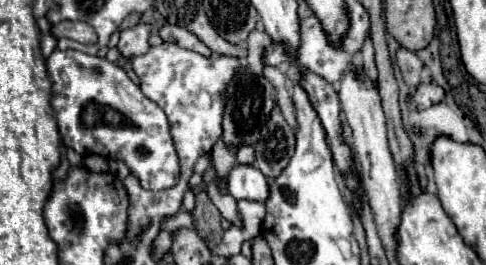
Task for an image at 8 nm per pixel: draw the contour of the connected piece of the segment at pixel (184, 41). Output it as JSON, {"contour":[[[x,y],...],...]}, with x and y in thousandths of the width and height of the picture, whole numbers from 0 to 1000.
{"contour":[[[340,91],[327,121],[327,136],[340,151],[340,158],[356,158],[356,166],[368,166],[385,189],[397,189],[414,211],[434,211],[438,196],[401,136],[393,128],[385,106],[372,106],[372,98],[356,98],[356,91]]]}

